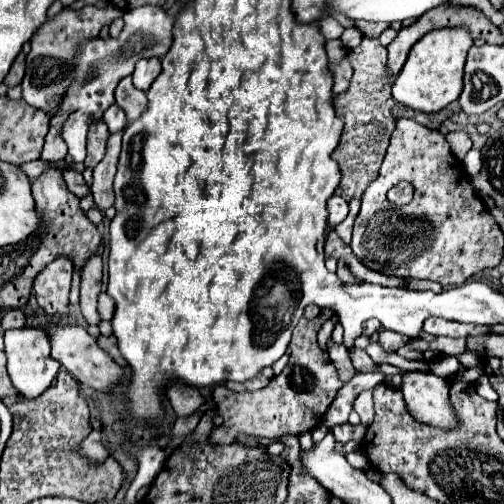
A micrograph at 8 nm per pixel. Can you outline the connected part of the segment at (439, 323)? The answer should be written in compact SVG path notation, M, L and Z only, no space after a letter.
M428 318L422 330L430 336L474 336L474 334L488 334L490 330L484 326L474 324L460 324L444 318Z

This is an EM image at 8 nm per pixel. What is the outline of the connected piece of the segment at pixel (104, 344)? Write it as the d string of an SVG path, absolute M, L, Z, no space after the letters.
M98 336L98 346L110 354L110 358L120 364L120 366L126 366L126 360L122 358L122 354L118 352L118 344L116 344L116 338L114 336Z

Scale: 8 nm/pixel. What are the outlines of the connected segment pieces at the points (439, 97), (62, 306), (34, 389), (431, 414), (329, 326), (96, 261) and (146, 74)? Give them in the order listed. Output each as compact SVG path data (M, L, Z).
M442 28L426 34L410 50L404 68L392 84L394 100L420 112L440 112L442 108L446 108L462 92L464 62L470 46L472 38L464 28Z
M58 256L34 278L34 296L48 316L54 316L56 312L62 312L63 316L69 313L70 282L72 282L72 264L68 256Z
M18 328L4 332L4 350L8 356L8 376L14 388L26 398L38 398L58 374L58 362L50 358L50 342L40 328Z
M404 372L400 392L414 418L438 428L454 426L456 418L450 410L450 384L432 372Z
M326 320L326 322L322 324L320 332L318 332L318 346L324 350L324 354L328 352L326 346L328 346L328 340L330 340L330 336L332 336L332 330L334 330L334 324L332 324L330 320Z
M100 254L90 256L80 272L82 272L82 284L80 284L82 316L88 320L88 324L98 324L100 318L96 312L96 298L100 294L100 284L102 284L102 258L100 258Z
M142 58L136 62L136 70L132 74L134 86L140 90L148 90L158 74L160 74L160 60L158 58Z

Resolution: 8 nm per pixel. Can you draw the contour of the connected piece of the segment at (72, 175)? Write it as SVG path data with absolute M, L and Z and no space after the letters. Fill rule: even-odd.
M64 170L64 180L66 180L66 184L68 184L68 188L78 196L78 198L84 198L84 196L88 196L88 184L84 182L84 178L82 178L82 174L78 174L78 172L72 172L72 170Z

